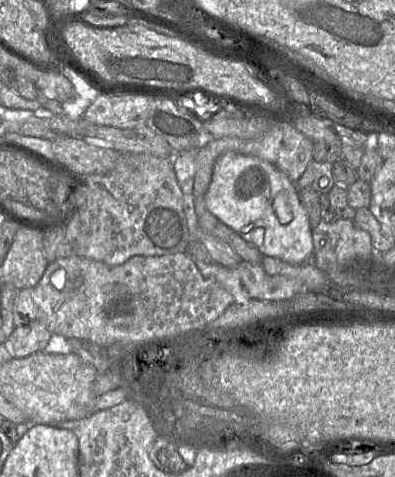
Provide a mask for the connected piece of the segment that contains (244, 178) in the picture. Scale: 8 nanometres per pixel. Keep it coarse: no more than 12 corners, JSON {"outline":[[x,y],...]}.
{"outline":[[255,156],[215,162],[208,210],[263,255],[311,261],[299,191]]}

